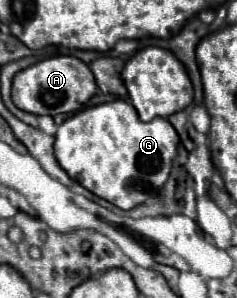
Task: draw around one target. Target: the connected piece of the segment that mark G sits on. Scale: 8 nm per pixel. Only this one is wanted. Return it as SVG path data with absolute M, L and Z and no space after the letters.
M114 100L84 108L66 118L58 126L58 132L54 134L54 156L60 168L64 168L66 174L78 184L82 184L86 190L108 200L120 210L132 210L160 194L164 182L168 180L176 148L178 148L178 134L166 118L154 118L150 122L142 122L138 120L134 106L126 100Z

